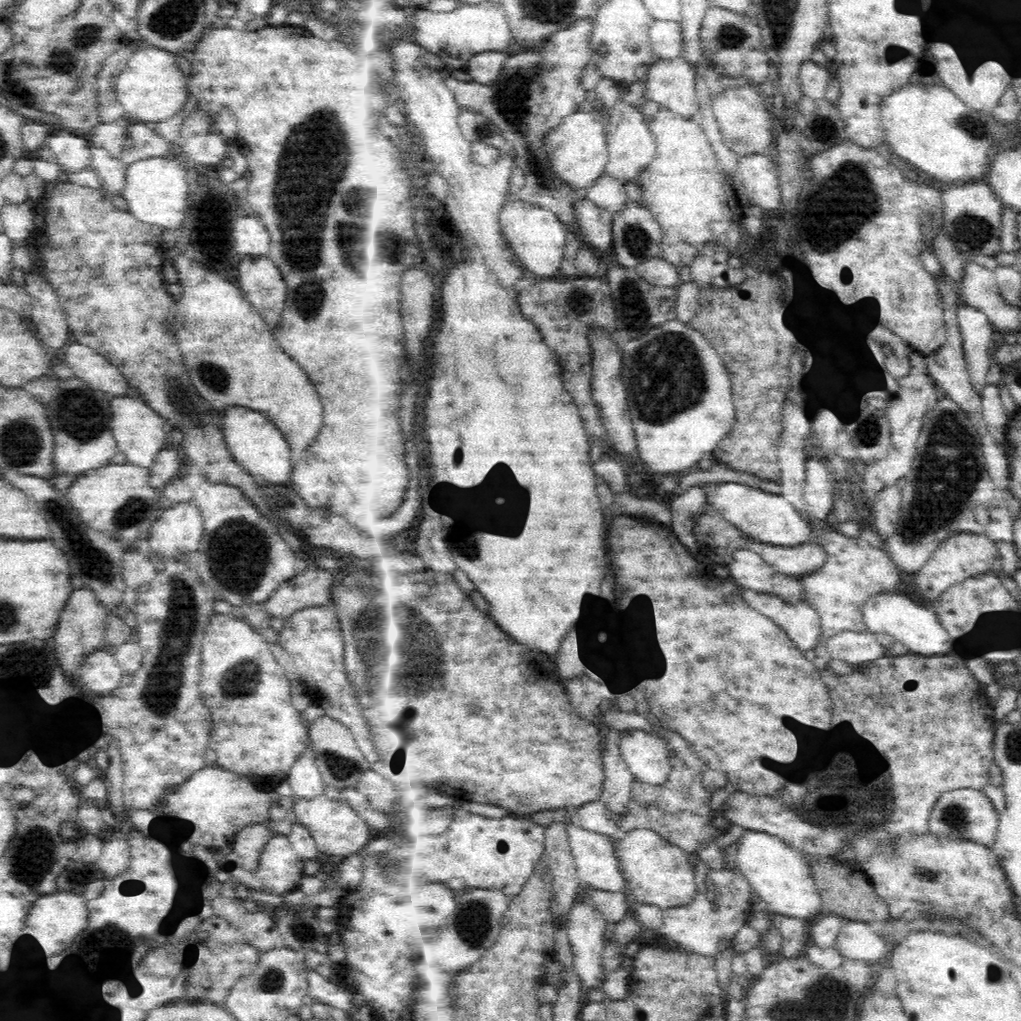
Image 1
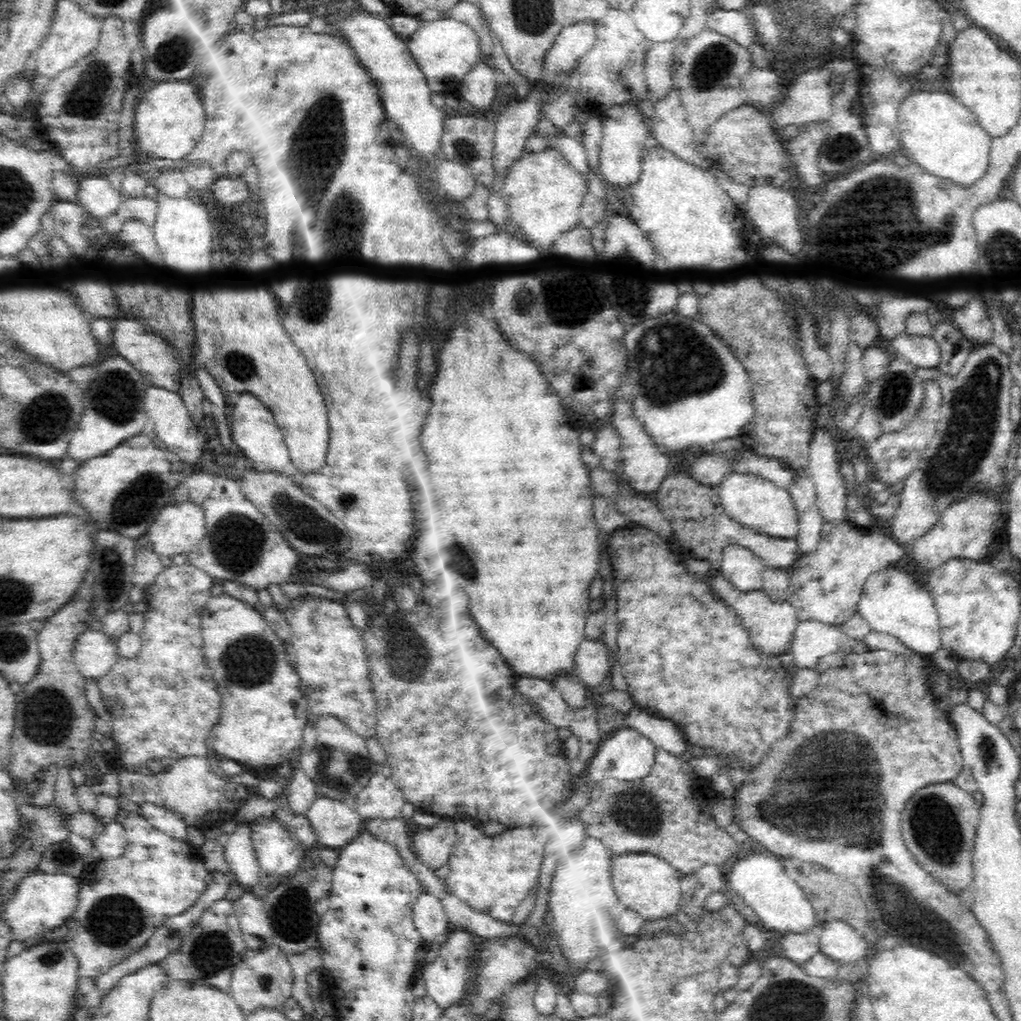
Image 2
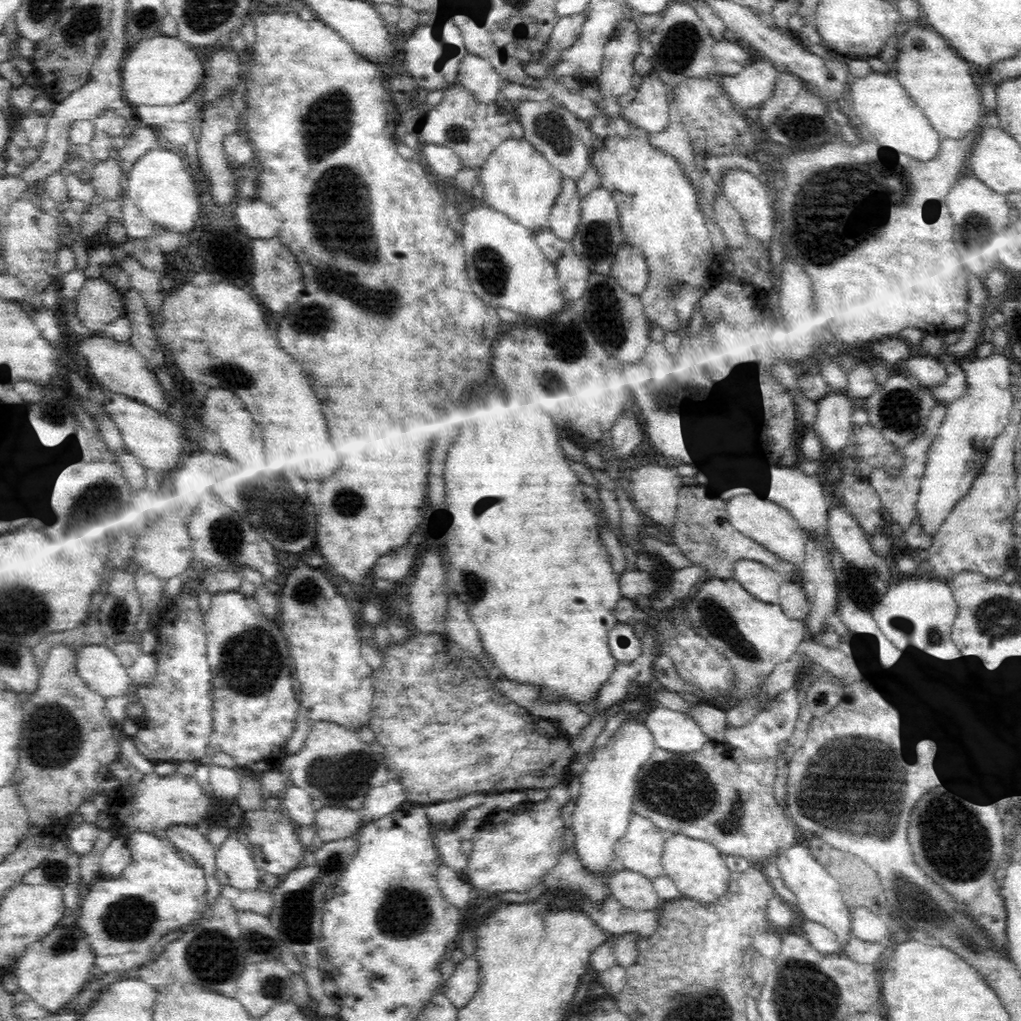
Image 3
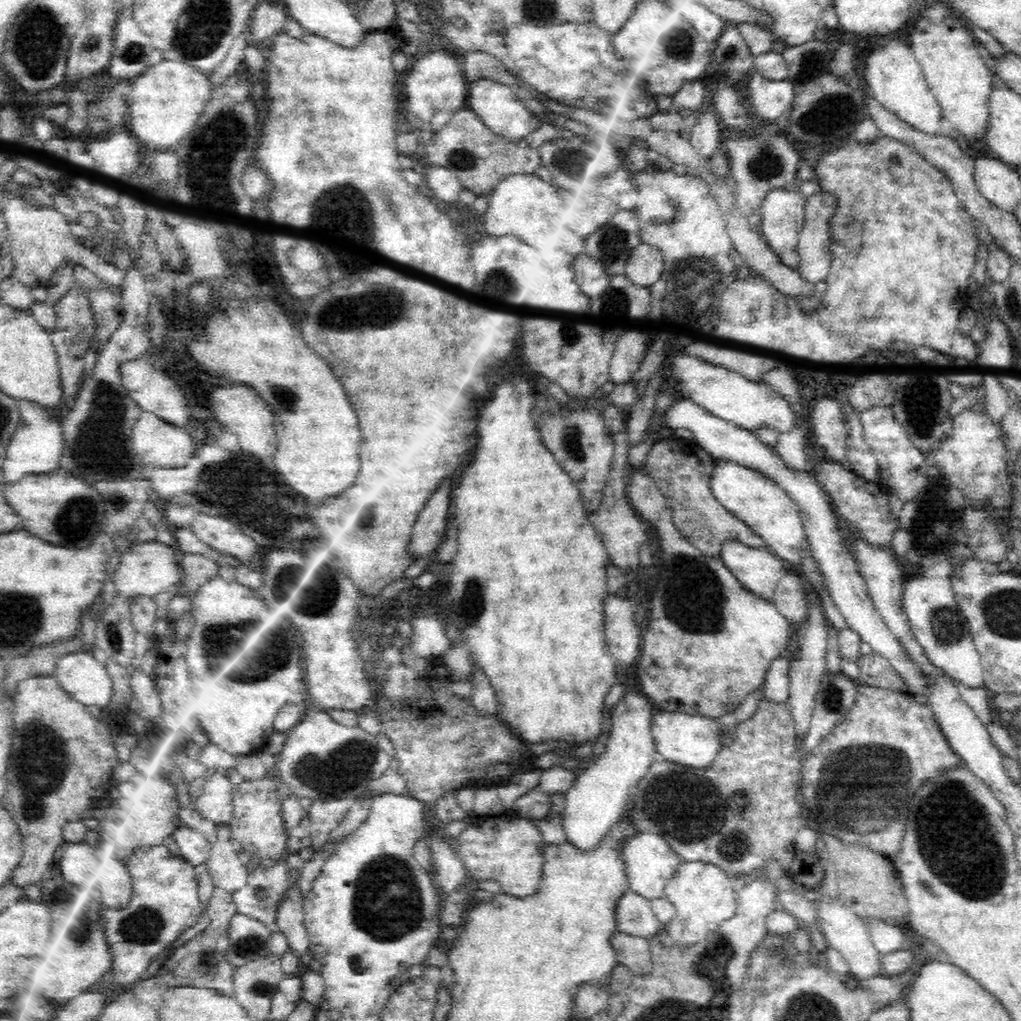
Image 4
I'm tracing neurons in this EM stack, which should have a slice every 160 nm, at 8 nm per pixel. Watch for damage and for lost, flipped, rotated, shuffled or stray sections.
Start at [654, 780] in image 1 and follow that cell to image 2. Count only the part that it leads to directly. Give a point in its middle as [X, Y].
[625, 755]

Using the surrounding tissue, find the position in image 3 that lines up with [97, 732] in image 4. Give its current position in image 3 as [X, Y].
[107, 726]

